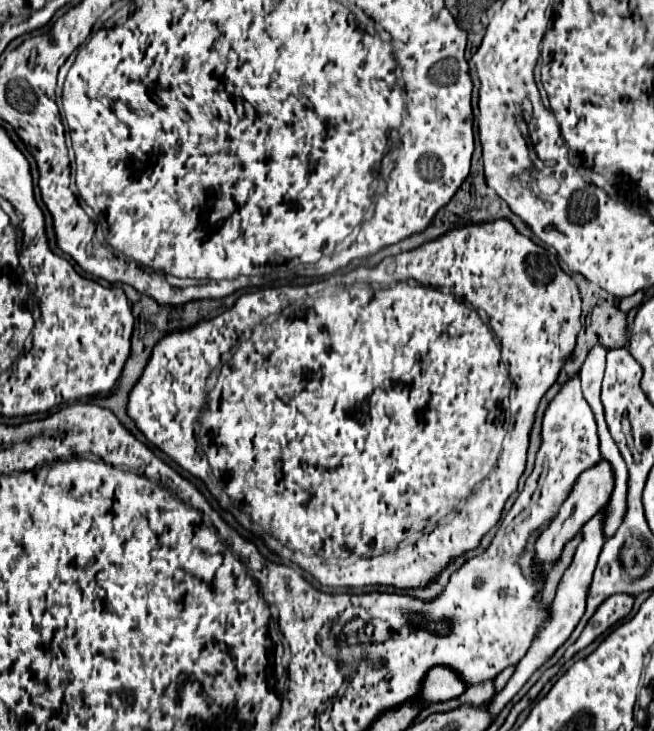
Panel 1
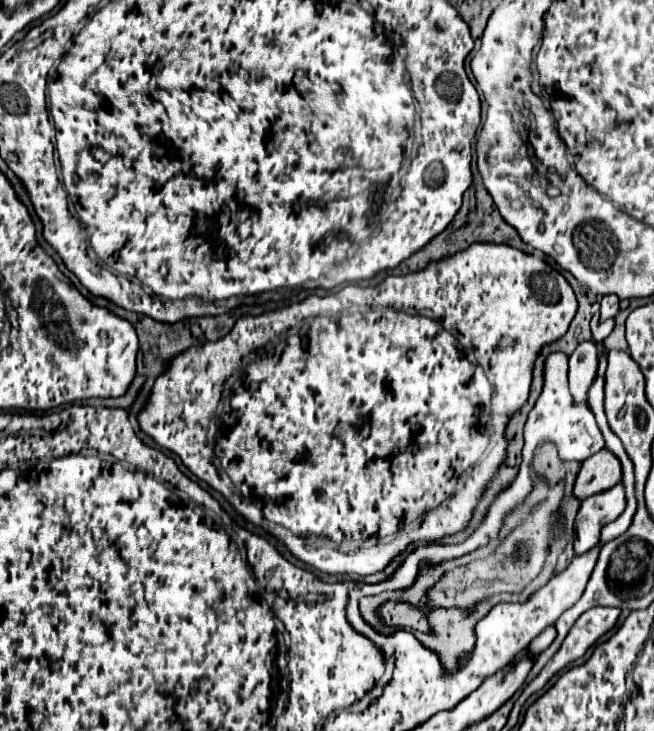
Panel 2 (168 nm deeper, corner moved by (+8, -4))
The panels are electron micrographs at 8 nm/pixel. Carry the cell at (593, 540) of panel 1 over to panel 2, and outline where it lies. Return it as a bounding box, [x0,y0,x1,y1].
[573,485,625,555]

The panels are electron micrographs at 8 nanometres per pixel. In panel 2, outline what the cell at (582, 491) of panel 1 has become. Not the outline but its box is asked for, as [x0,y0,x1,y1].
[573,449,621,501]

